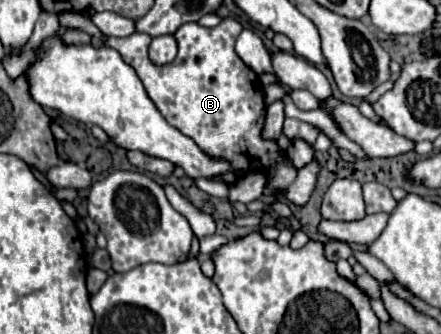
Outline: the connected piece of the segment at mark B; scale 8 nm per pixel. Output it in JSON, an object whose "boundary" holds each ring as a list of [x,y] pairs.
{"boundary":[[[224,18],[216,28],[204,28],[196,22],[180,26],[174,34],[178,40],[178,56],[164,66],[152,64],[148,58],[150,36],[132,34],[130,38],[108,38],[106,46],[120,52],[142,80],[150,100],[162,116],[190,136],[198,148],[210,156],[226,158],[234,170],[248,174],[254,170],[268,172],[280,156],[280,148],[272,140],[262,140],[260,130],[266,118],[262,82],[234,52],[234,42],[242,32],[242,24],[234,18]]]}

